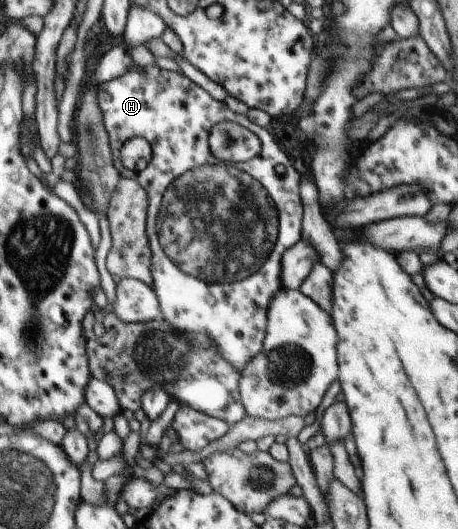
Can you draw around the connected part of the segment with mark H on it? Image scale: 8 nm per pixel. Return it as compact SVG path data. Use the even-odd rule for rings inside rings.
M158 65L155 66L138 66L123 75L121 78L109 82L102 82L99 87L99 102L104 110L105 126L111 137L111 146L115 159L115 166L121 173L122 178L135 179L148 192L149 218L147 219L147 234L151 240L151 248L153 251L152 273L154 276L153 289L157 293L162 318L179 333L190 334L208 334L219 347L221 354L233 366L240 371L244 371L246 366L263 350L265 338L267 337L267 325L269 320L268 312L271 310L271 301L275 295L282 289L283 285L283 255L287 249L295 246L299 241L303 240L302 219L304 219L304 205L302 205L302 197L300 197L300 173L296 171L296 167L292 165L292 161L288 159L288 155L278 147L276 139L272 137L272 133L268 129L264 129L253 123L246 117L246 114L234 113L232 109L228 109L226 103L217 100L211 92L200 87L199 83L192 81L186 74L180 74L164 70ZM220 122L236 122L251 129L261 139L263 148L261 154L247 162L241 162L238 166L224 164L221 162L211 150L210 135L211 131ZM142 137L147 139L152 145L153 156L152 161L145 170L135 172L130 171L122 161L121 151L124 144L132 138Z

